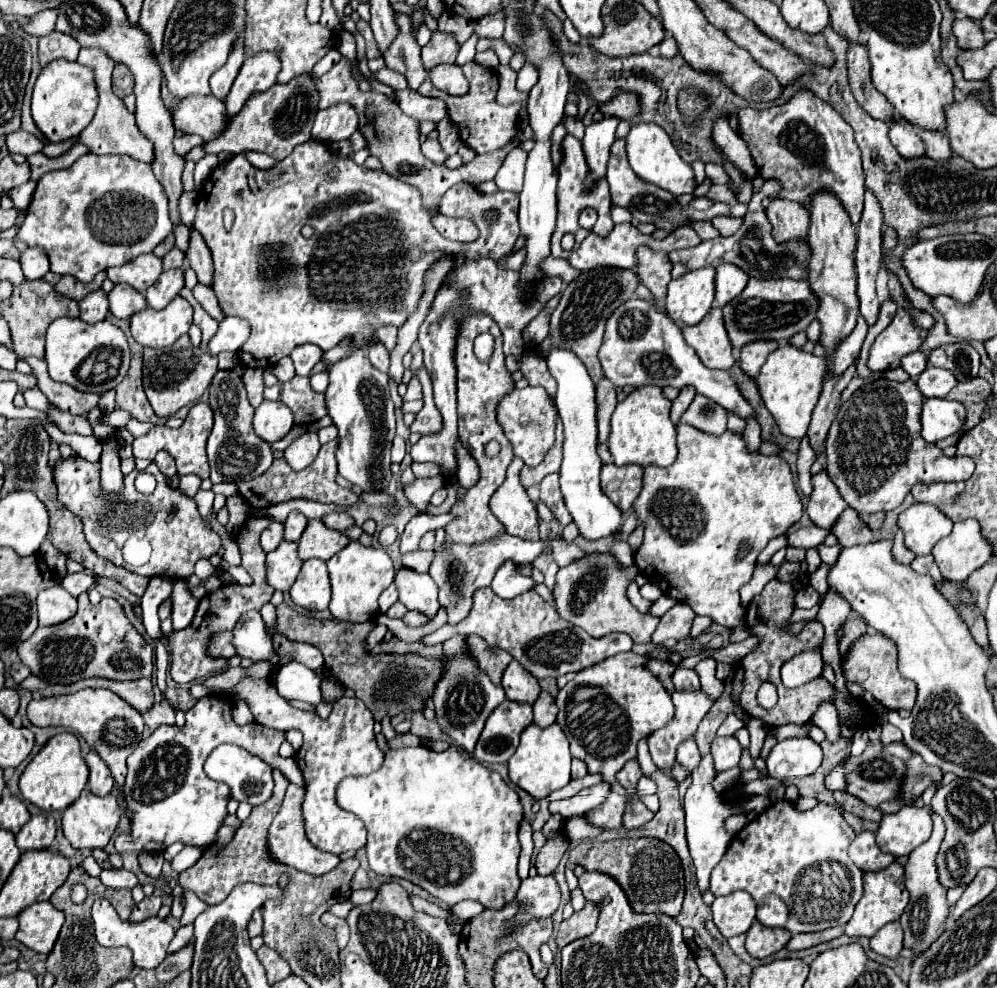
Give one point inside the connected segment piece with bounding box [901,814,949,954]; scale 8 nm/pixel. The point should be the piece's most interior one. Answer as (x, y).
(924, 917)

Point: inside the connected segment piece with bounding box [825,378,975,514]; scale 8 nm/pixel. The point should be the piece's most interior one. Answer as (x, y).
(875, 453)

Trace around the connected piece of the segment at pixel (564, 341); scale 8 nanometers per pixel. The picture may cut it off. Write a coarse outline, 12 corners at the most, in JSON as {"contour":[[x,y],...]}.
{"contour":[[581,272],[561,292],[545,344],[571,348],[597,382],[597,352],[617,306],[635,296],[637,274]]}

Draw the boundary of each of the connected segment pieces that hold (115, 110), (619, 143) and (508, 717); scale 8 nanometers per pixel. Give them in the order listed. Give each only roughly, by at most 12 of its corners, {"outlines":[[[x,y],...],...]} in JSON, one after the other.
{"outlines":[[[97,48],[77,62],[95,70],[97,114],[79,134],[95,154],[151,162],[153,144],[113,94],[115,62]],[[625,138],[607,164],[613,204],[637,222],[691,226],[671,192],[635,176]],[[503,700],[479,736],[479,762],[507,762],[533,722],[525,702]]]}

